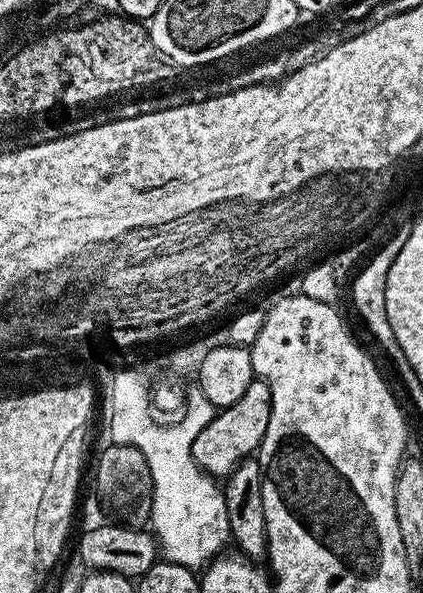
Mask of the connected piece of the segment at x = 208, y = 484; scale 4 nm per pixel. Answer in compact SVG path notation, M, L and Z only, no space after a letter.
M191 390L184 399L182 420L169 424L172 429L170 441L178 449L158 449L164 455L160 465L147 465L149 482L154 482L154 496L150 499L150 523L152 534L158 540L160 555L167 563L202 569L223 554L225 543L231 542L228 529L228 509L221 486L215 476L202 471L194 463L192 445L196 437L210 424L212 408L200 390Z

